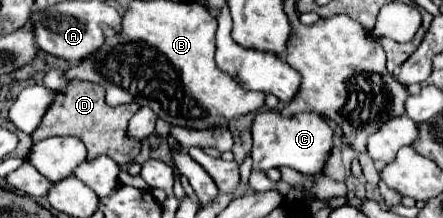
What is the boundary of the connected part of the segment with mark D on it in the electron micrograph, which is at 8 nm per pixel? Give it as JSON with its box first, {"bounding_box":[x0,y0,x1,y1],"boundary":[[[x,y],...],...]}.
{"bounding_box":[33,80,141,168],"boundary":[[[71,80],[67,90],[57,92],[55,100],[51,102],[47,114],[43,116],[43,122],[33,132],[33,142],[45,140],[49,136],[75,136],[85,146],[89,156],[105,154],[113,158],[121,168],[133,162],[133,158],[139,154],[141,144],[135,140],[129,140],[125,136],[129,118],[139,110],[135,104],[123,104],[123,106],[107,106],[105,104],[105,90],[101,86],[95,86],[93,82],[83,80]]]}

